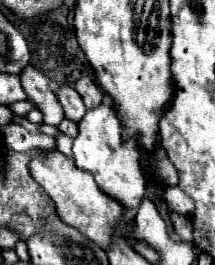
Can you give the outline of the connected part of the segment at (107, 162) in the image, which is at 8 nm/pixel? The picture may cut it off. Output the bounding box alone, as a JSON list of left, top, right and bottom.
[73,104,145,220]

